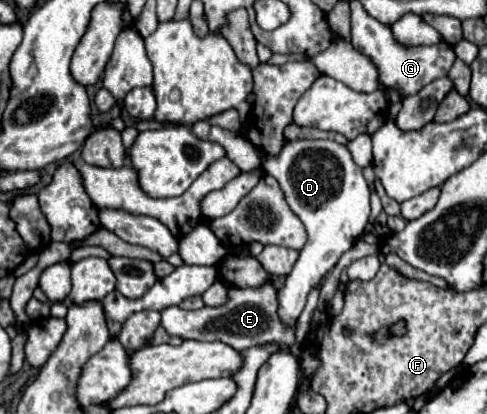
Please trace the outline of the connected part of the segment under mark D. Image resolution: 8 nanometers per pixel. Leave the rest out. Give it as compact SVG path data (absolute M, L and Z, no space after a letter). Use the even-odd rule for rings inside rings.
M289 141L277 157L263 155L263 171L277 179L287 205L303 221L309 235L293 271L277 293L279 321L287 327L295 327L309 291L319 285L319 281L337 265L339 257L363 235L371 215L369 187L347 147L335 141Z

